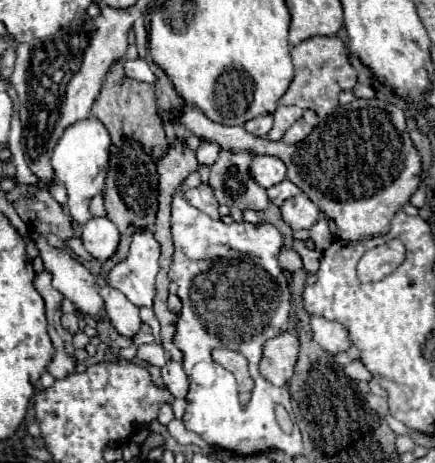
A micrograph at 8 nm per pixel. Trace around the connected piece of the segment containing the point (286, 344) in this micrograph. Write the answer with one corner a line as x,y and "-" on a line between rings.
282,332
264,344
264,356
260,362
260,374
274,386
286,386
294,374
298,360
298,338
290,332

